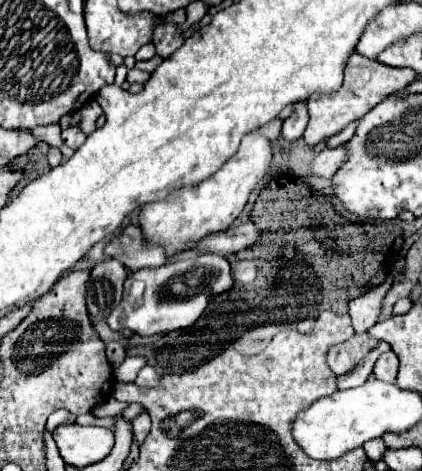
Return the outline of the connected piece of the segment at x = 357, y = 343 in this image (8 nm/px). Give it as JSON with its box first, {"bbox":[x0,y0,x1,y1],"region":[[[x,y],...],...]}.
{"bbox":[327,333,379,375],"region":[[[367,333],[353,335],[349,341],[339,343],[337,347],[331,347],[327,353],[327,364],[335,375],[343,375],[353,371],[353,367],[371,351],[377,347],[379,341],[371,339]]]}

